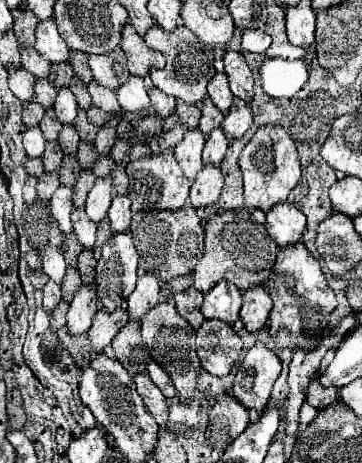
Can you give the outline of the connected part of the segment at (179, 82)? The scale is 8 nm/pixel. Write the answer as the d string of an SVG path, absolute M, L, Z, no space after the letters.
M154 25L152 29L148 29L144 41L146 41L148 47L160 51L166 57L166 67L162 71L158 71L158 69L150 71L152 83L160 91L164 91L164 93L188 103L188 105L200 105L200 103L204 103L208 99L206 85L216 75L214 51L206 49L198 41L198 37L194 37L194 33L190 33L190 29L178 27L178 29L174 29L174 33L166 33L166 31L158 29L158 25Z

